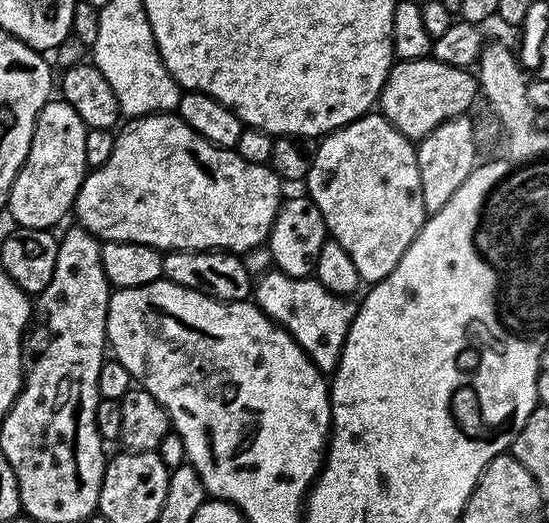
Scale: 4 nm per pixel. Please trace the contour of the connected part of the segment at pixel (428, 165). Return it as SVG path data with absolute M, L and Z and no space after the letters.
M461 116L438 124L438 128L434 128L427 136L419 139L416 159L422 180L422 204L425 211L433 215L446 208L446 204L450 204L450 196L458 192L462 180L466 180L466 176L470 176L470 172L478 165L472 118Z

